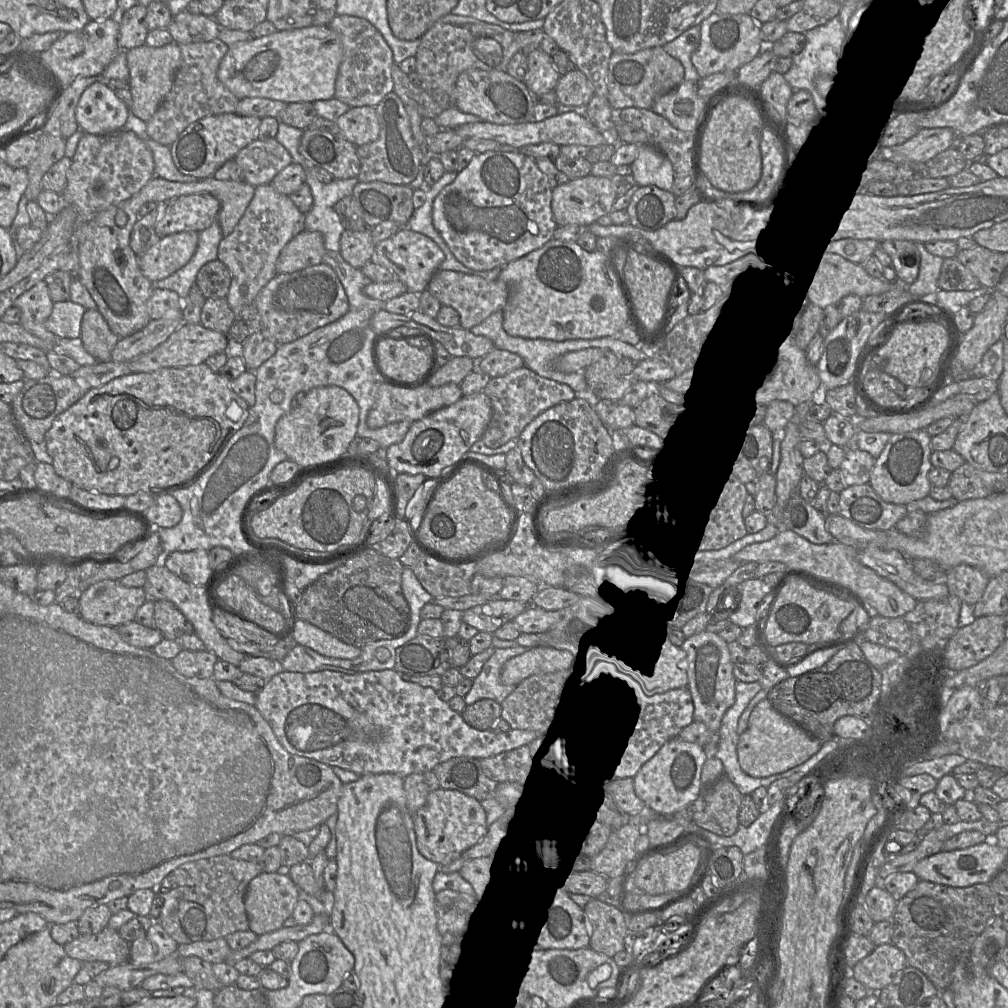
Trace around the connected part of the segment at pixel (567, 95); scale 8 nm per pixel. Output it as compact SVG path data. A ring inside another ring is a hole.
M577 68L560 76L555 92L559 105L574 106L583 113L595 95L592 85L584 73Z

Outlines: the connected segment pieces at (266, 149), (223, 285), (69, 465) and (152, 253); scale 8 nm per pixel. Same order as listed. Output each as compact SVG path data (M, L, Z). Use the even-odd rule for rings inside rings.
M256 138L242 148L234 159L243 172L244 181L254 187L269 184L282 169L293 162L290 153L276 138Z
M217 258L200 268L195 283L206 298L225 298L231 284L231 273Z
M201 363L184 367L161 368L154 372L129 373L117 377L98 388L88 389L85 394L72 406L59 414L52 422L50 429L45 434L47 453L52 458L52 466L56 473L69 481L72 486L77 486L89 492L104 495L130 496L144 492L152 497L172 495L174 491L189 488L199 473L211 462L215 462L226 447L229 439L238 431L248 418L249 406L244 399L236 394L230 387L227 378L219 372L214 372Z
M186 231L160 238L155 245L138 256L142 274L156 283L185 266L197 249L198 236L199 232Z

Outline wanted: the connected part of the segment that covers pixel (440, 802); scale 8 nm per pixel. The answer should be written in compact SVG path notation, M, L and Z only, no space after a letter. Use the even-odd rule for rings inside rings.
M439 788L429 792L425 804L414 815L414 829L419 852L425 858L439 865L447 865L486 835L488 822L486 812L480 801L457 790Z

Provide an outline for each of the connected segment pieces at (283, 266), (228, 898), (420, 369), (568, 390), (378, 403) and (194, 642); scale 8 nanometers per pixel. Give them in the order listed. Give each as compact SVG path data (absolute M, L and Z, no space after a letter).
M303 230L282 249L277 262L277 274L293 273L322 263L325 254L324 237L320 232Z
M230 855L182 864L155 888L156 895L163 900L158 921L178 944L211 941L237 931L248 931L245 893L250 881L262 872L259 863Z
M385 339L377 345L376 353L382 371L393 380L409 383L427 372L428 355L406 341Z
M525 366L503 376L491 378L483 392L489 397L492 405L492 417L481 438L489 448L498 448L511 439L517 439L539 414L560 402L575 398L575 392L570 386L541 377Z
M382 382L378 387L373 407L367 415L366 423L369 428L376 429L400 421L413 422L457 402L462 396L460 385L455 383L439 387L427 384L416 389L403 389Z
M154 601L154 626L163 638L175 641L182 650L206 650L191 622L170 601Z

